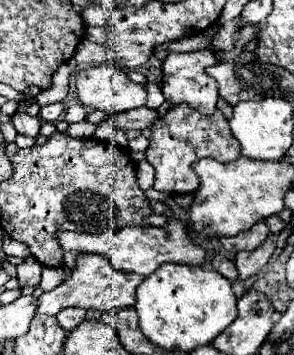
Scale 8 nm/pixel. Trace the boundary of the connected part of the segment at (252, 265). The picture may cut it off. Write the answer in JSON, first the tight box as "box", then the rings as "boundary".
{"box":[235,241,275,283],"boundary":[[[265,241],[261,247],[257,247],[255,251],[241,251],[237,257],[235,257],[235,267],[239,271],[239,277],[237,281],[243,283],[247,281],[249,277],[257,275],[265,263],[269,261],[269,257],[273,255],[273,249],[275,249],[275,243],[273,241]]]}

